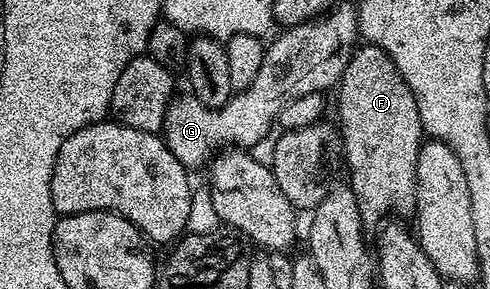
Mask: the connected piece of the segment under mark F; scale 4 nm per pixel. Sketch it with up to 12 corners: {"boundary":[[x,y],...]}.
{"boundary":[[363,44],[337,83],[364,227],[414,215],[417,100]]}

